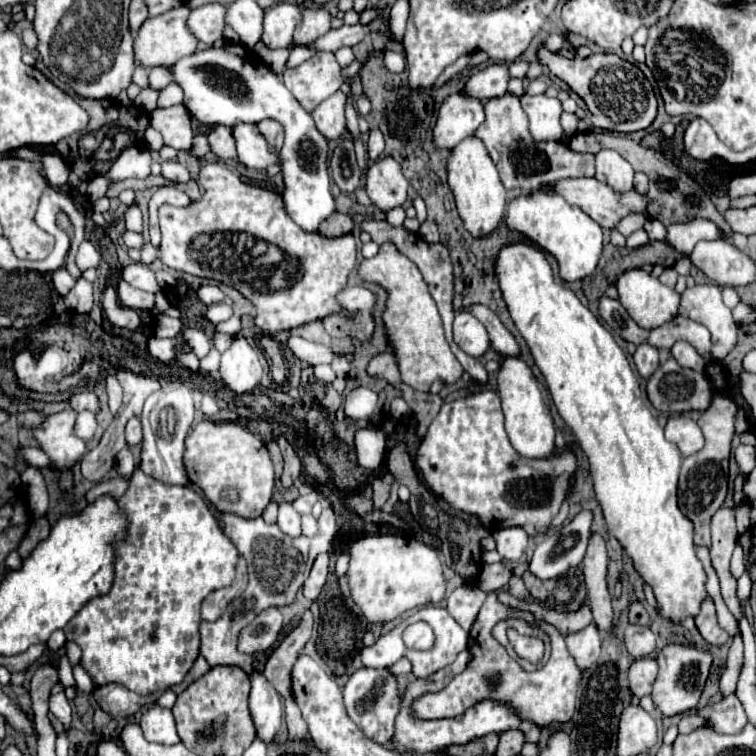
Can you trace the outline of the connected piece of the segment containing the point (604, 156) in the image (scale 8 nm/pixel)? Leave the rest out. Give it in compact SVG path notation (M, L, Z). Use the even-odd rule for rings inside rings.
M600 150L596 154L596 178L616 192L628 192L632 190L634 170L618 152Z

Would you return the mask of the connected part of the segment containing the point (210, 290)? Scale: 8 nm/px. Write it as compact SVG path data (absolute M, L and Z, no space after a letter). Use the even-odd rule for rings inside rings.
M212 284L200 286L196 294L198 294L198 300L206 302L206 306L210 306L210 304L216 304L216 302L222 302L222 300L224 300L224 294L222 294L216 286L212 286Z

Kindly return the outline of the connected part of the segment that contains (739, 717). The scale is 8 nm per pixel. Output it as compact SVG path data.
M734 694L726 696L718 704L710 704L706 708L702 708L698 714L708 718L712 728L720 734L738 734L748 724L746 712Z

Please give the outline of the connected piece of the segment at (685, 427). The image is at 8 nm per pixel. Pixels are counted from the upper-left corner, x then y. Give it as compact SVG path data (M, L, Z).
M672 416L672 418L668 418L668 424L666 424L664 430L666 430L666 438L680 448L682 456L696 454L704 446L702 430L688 416Z

